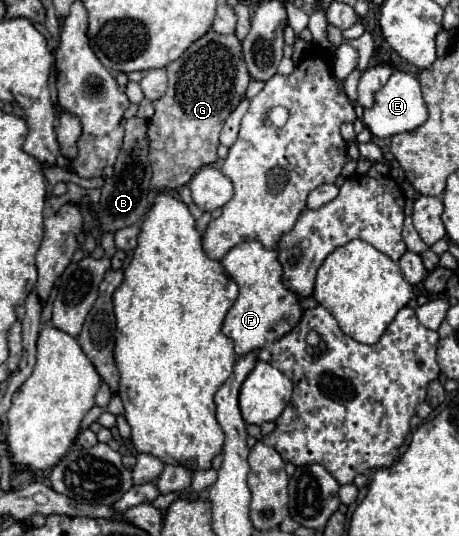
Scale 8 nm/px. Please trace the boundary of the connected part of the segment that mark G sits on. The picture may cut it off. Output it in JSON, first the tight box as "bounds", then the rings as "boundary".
{"bounds":[148,30,250,192],"boundary":[[[212,30],[206,32],[202,38],[198,38],[178,60],[170,62],[166,66],[166,72],[168,72],[168,90],[162,98],[154,102],[154,116],[148,120],[148,160],[154,172],[150,188],[154,192],[178,190],[186,186],[200,168],[218,162],[216,148],[218,148],[220,128],[226,116],[242,100],[250,82],[250,74],[242,60],[240,40],[234,34],[222,36]]]}

